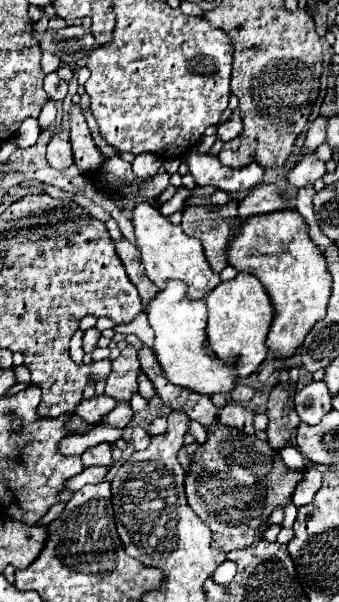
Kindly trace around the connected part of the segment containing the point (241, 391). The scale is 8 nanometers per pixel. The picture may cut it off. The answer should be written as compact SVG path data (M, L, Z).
M238 384L238 386L232 390L232 400L234 400L234 402L240 402L240 404L248 402L252 396L254 396L254 390L252 390L250 386Z

